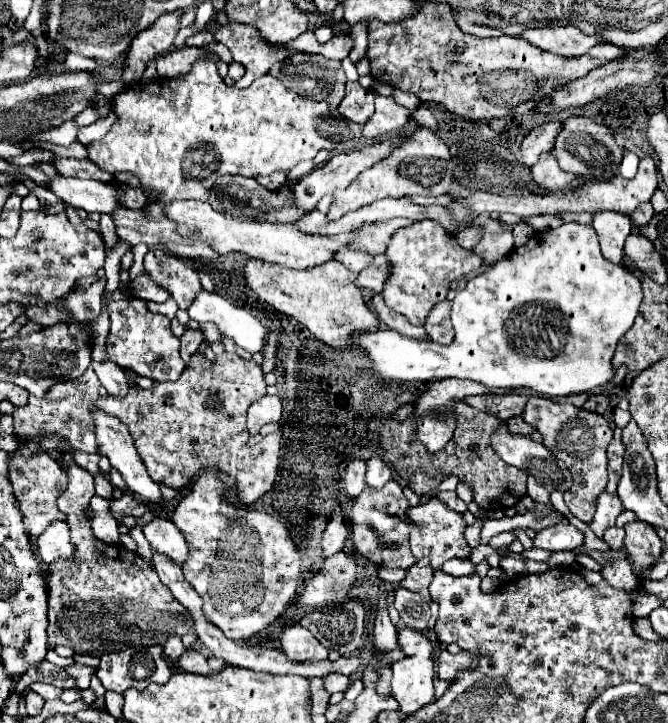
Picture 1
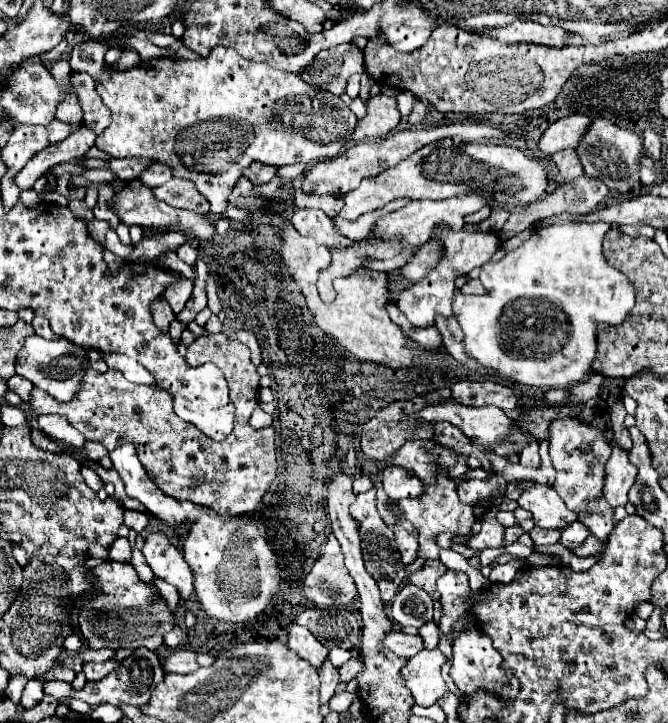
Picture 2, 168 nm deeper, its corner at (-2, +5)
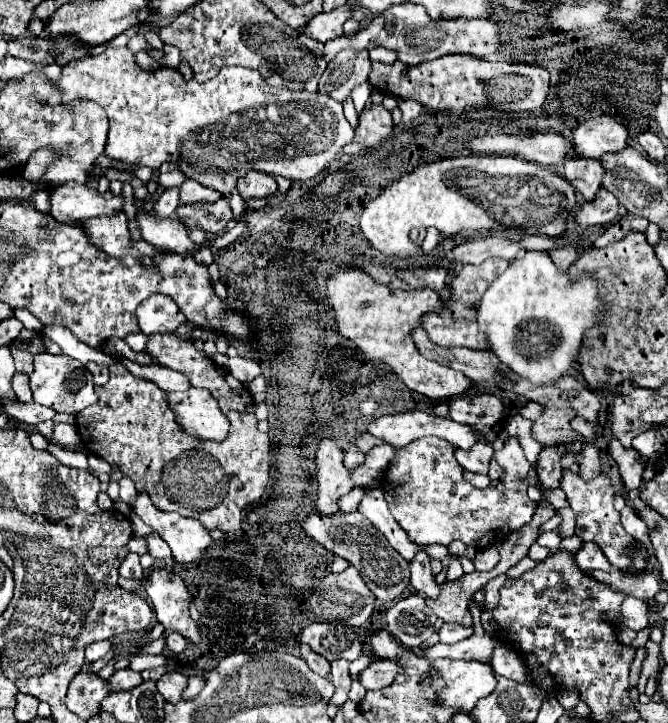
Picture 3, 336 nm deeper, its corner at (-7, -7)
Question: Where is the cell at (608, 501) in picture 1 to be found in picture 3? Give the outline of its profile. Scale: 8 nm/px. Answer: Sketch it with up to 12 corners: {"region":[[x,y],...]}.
{"region":[[615,436],[609,444],[627,492],[637,490],[645,464],[639,452],[623,448]]}

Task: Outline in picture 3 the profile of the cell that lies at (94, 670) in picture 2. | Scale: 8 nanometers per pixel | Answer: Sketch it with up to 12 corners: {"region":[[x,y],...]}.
{"region":[[117,670],[109,678],[113,692],[131,690],[143,682],[139,672]]}

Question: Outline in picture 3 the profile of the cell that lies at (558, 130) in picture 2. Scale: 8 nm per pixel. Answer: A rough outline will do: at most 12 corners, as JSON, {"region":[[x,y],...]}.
{"region":[[613,116],[575,130],[579,158],[601,158],[627,148],[629,132]]}

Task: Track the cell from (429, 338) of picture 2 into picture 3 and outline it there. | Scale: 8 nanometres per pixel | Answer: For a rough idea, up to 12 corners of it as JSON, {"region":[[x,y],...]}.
{"region":[[413,334],[419,352],[475,382],[511,388],[511,372],[491,350],[435,346]]}

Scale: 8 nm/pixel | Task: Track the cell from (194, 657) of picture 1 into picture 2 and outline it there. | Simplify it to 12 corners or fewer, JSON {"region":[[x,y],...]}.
{"region":[[178,650],[164,662],[164,672],[192,674],[198,666],[198,654]]}

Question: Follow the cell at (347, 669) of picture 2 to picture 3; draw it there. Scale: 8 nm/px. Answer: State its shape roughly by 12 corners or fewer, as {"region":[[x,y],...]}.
{"region":[[375,660],[359,674],[369,690],[389,686],[399,672],[395,660]]}

